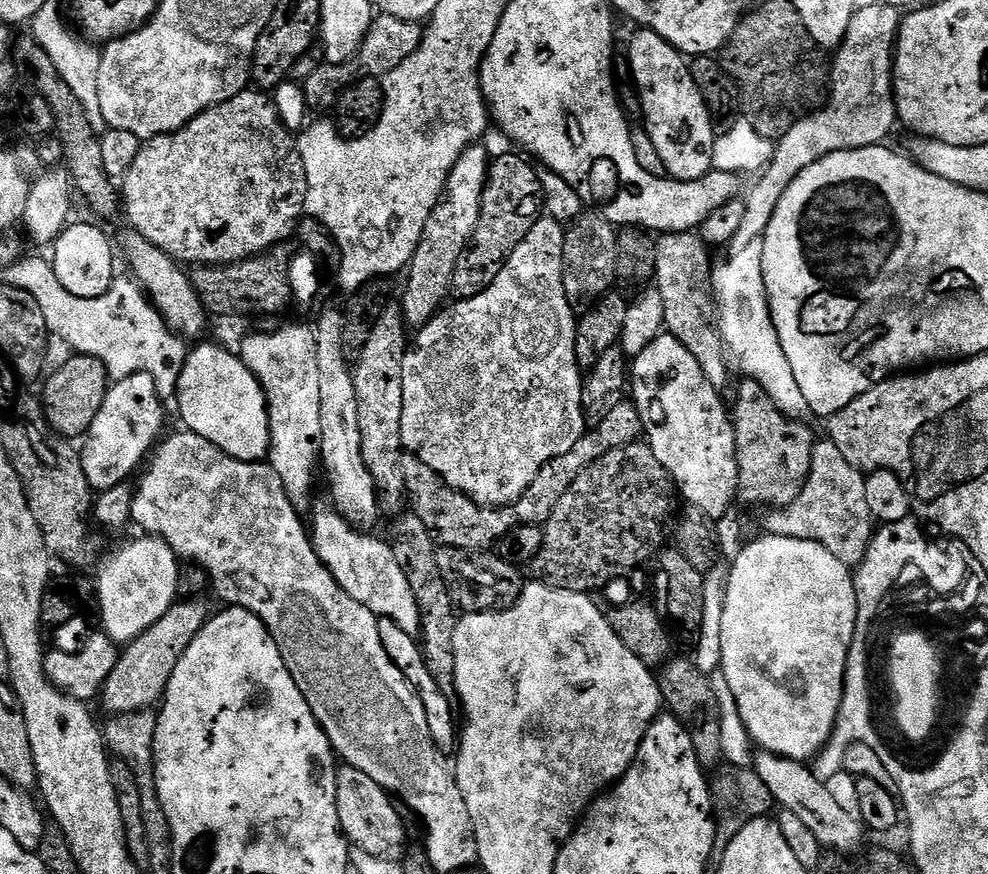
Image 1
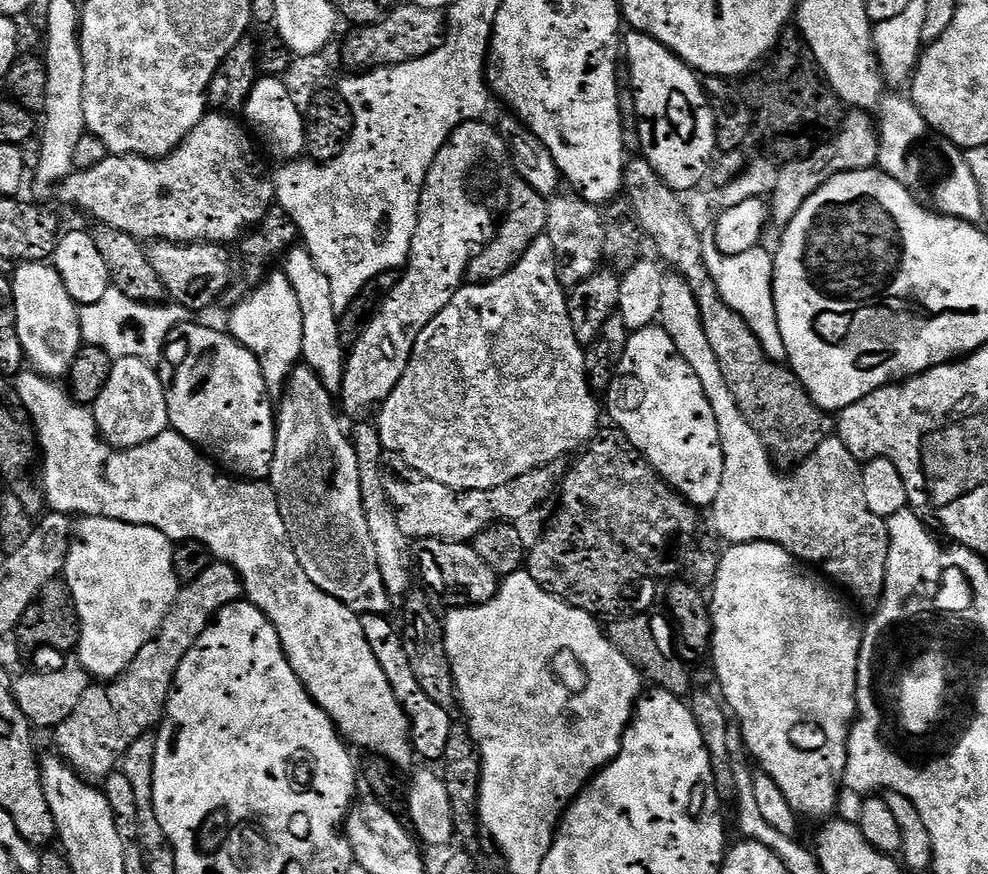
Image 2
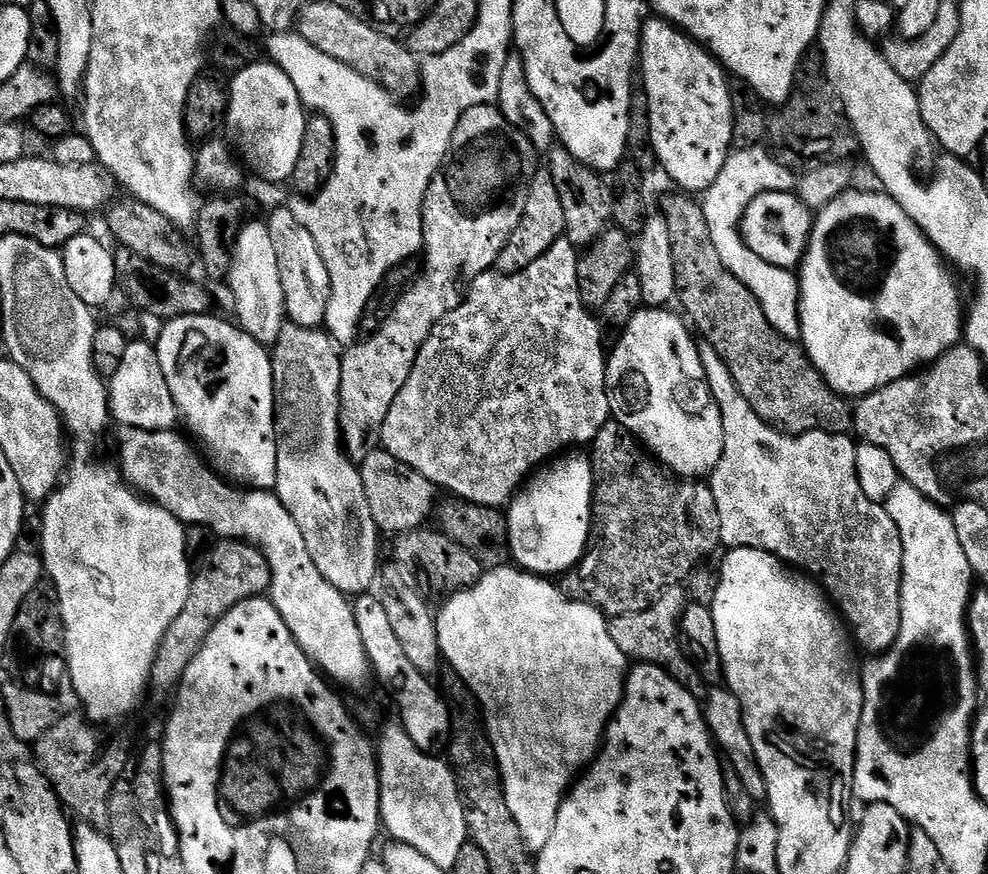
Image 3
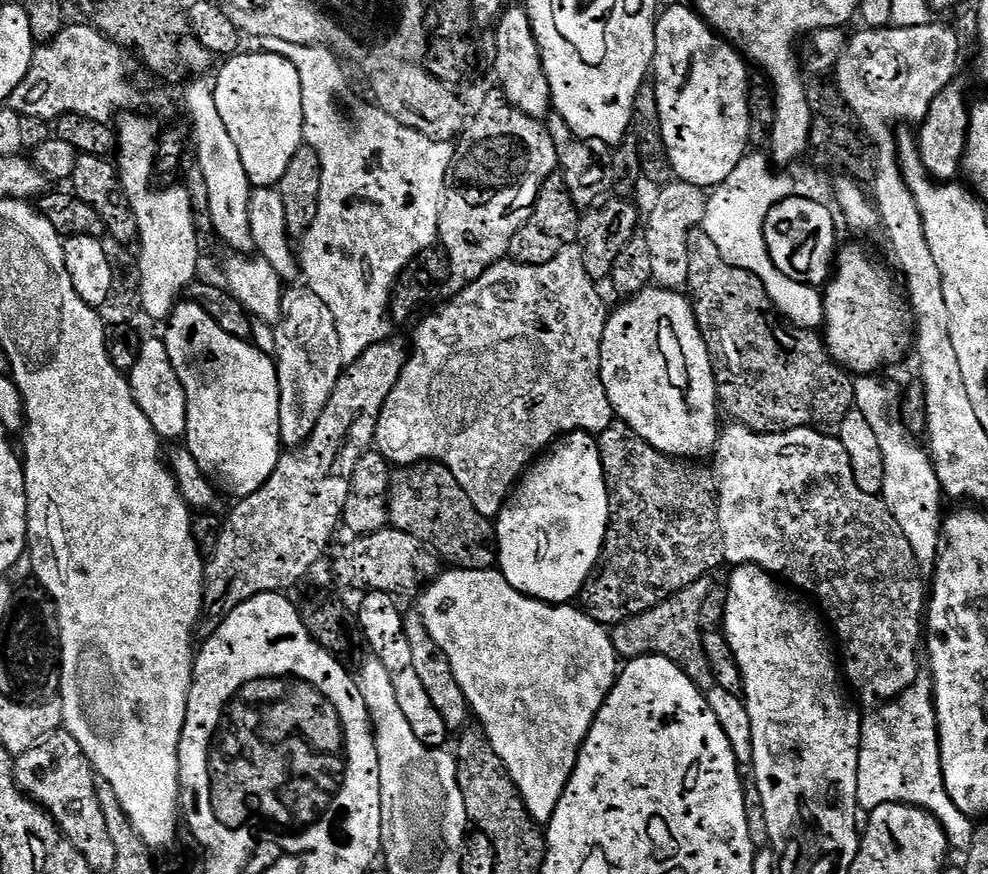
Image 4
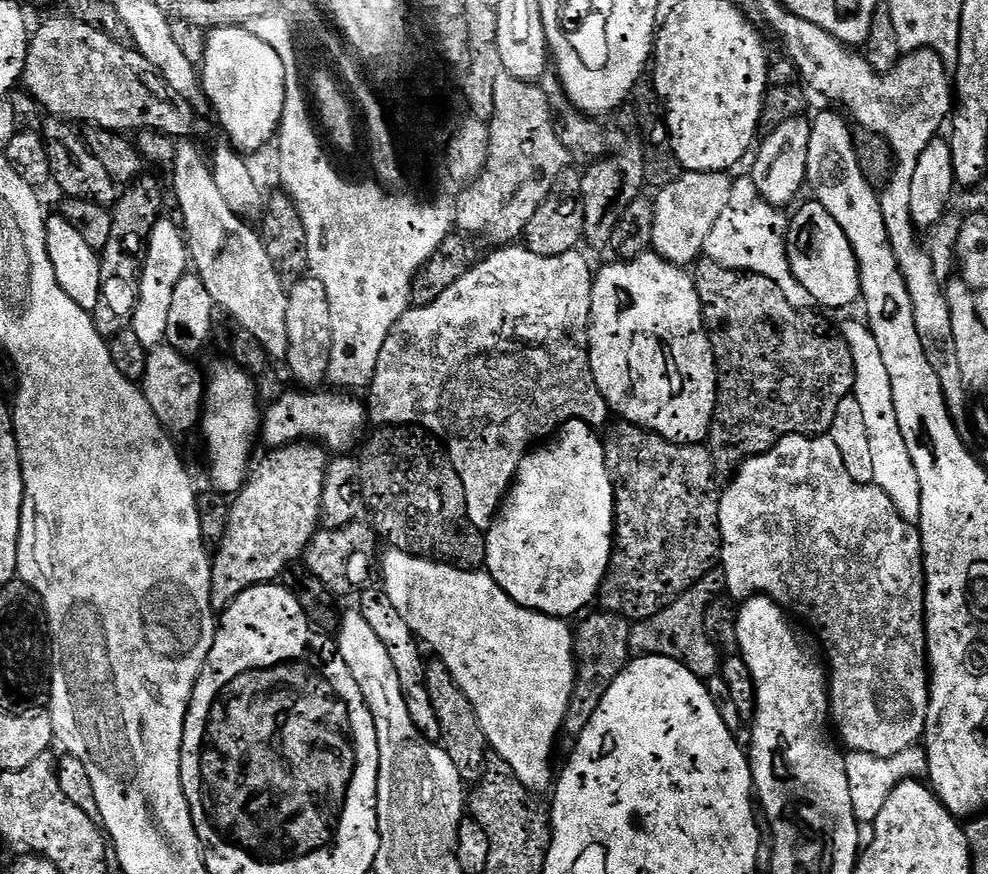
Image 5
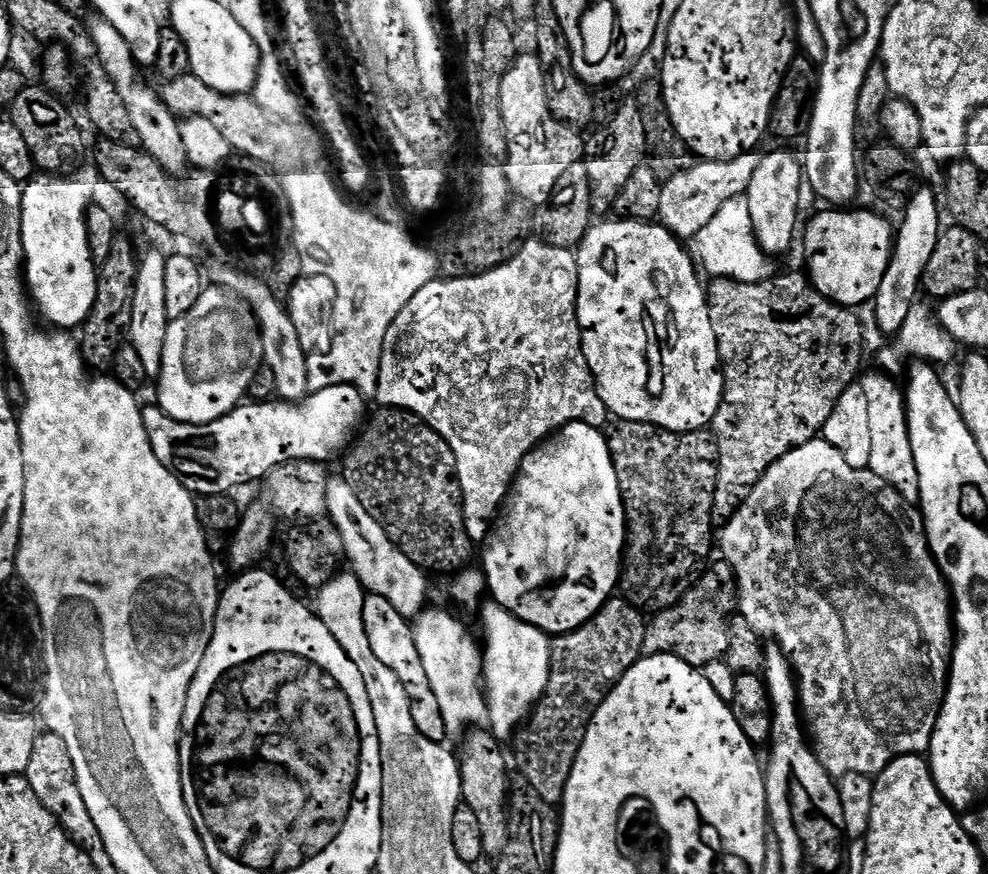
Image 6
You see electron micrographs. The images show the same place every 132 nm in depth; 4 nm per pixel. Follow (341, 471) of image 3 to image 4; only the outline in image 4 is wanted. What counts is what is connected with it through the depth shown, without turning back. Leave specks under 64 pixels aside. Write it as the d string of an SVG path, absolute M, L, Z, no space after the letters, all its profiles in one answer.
M292 286L283 293L281 310L283 316L275 325L276 331L276 373L278 374L278 418L280 419L280 442L284 446L299 446L308 439L314 430L318 418L322 418L322 410L326 410L326 402L330 402L330 394L334 394L334 386L346 365L338 346L338 330L334 326L334 314L330 314L330 306L322 302L311 290L299 292Z

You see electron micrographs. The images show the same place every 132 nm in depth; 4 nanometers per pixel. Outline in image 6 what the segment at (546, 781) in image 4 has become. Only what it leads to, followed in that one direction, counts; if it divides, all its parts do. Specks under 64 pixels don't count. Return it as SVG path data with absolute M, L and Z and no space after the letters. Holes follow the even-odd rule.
M342 478L328 481L328 510L330 523L342 534L344 556L352 563L351 571L359 578L361 584L371 595L380 596L398 614L415 618L425 611L428 600L428 580L425 569L420 568L402 550L390 542L390 538L382 530L382 526L368 513L366 506L358 502L354 490ZM488 602L479 609L480 624L484 627L482 636L482 655L484 658L484 691L488 698L488 724L490 731L497 740L508 742L515 737L518 729L528 719L536 703L546 690L546 682L552 669L552 640L547 632L538 630L526 622L522 622L512 612L498 603Z

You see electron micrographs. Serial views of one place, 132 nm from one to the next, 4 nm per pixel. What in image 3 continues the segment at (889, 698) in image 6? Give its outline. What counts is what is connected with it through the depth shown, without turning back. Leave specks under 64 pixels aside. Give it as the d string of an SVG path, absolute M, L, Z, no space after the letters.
M701 343L699 349L702 366L706 370L708 385L714 394L714 402L718 402L718 410L722 414L722 430L724 431L722 458L710 477L710 487L714 494L714 502L718 502L721 545L728 550L734 548L762 550L772 556L777 556L779 560L783 560L785 564L797 570L803 570L824 589L829 601L838 609L843 623L850 629L851 639L857 645L860 643L868 651L866 653L884 654L889 650L895 649L898 630L902 626L902 594L900 593L902 590L902 538L898 534L898 526L894 522L894 518L890 518L887 507L884 504L870 502L870 498L866 498L866 494L862 494L862 486L858 482L858 462L856 461L857 441L851 435L835 436L826 430L803 432L801 436L789 436L773 428L765 420L758 418L758 414L754 414L750 402L746 402L746 398L742 398L742 394L726 366L726 362L714 350L714 346Z

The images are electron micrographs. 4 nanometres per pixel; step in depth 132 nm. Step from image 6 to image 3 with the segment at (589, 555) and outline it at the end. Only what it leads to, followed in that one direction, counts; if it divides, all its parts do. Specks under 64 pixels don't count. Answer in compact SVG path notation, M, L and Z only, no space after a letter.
M572 454L561 455L559 458L553 459L543 470L537 471L517 491L514 499L506 508L508 550L511 559L514 561L515 567L530 572L533 576L559 577L565 572L572 571L579 564L584 553L588 551L593 526L592 490L594 481L592 478L592 462L587 455L568 455Z

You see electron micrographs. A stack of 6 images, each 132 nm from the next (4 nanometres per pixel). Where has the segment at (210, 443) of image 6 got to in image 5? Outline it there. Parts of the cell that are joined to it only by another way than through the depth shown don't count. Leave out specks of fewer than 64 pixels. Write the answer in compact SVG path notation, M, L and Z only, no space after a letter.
M296 390L300 392L284 393L269 409L265 409L261 423L261 437L269 449L281 448L288 444L311 440L324 445L329 451L342 452L357 447L365 435L364 428L368 426L367 405L348 392L327 390Z

